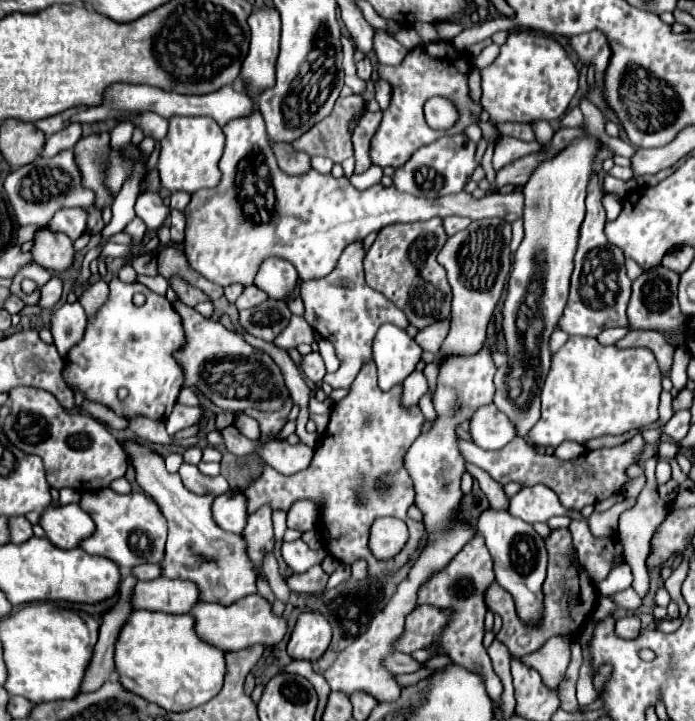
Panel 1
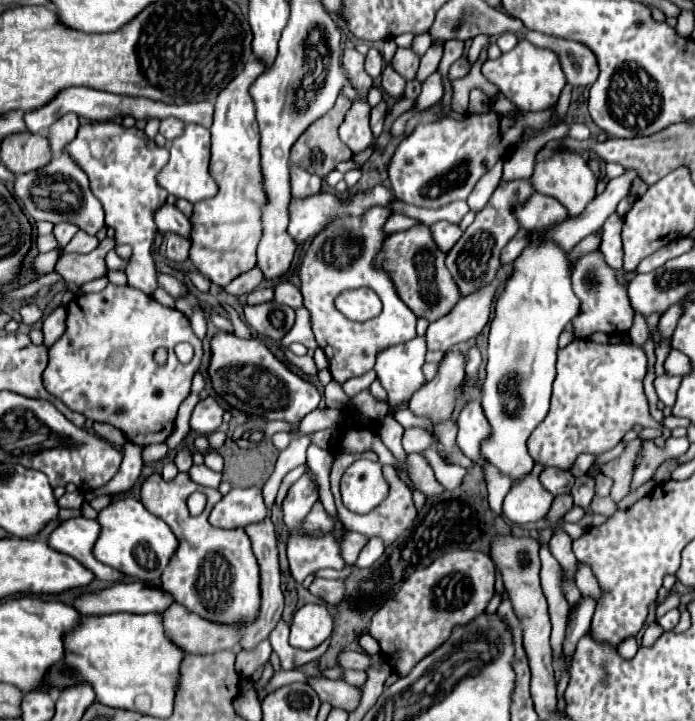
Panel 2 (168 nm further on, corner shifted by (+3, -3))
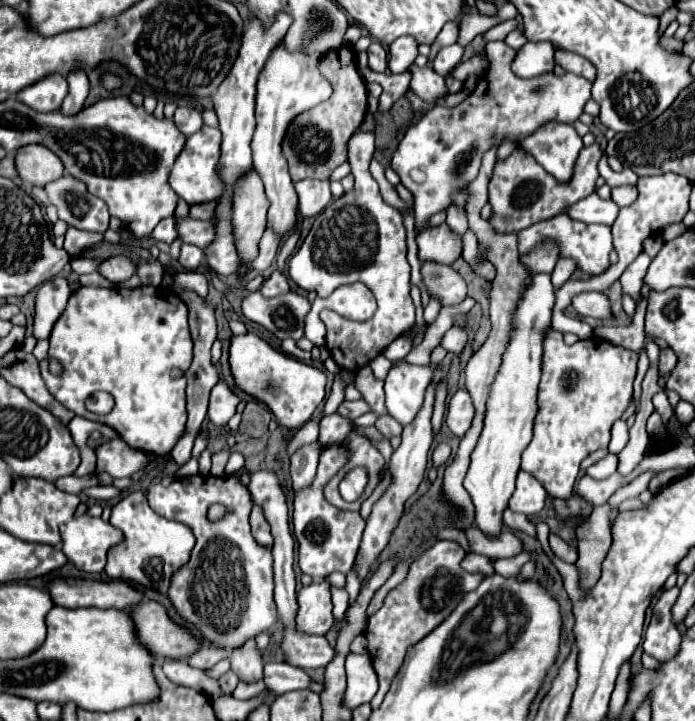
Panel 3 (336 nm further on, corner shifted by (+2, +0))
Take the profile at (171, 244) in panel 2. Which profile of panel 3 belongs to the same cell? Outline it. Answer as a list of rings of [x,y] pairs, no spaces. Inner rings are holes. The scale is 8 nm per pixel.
[[[183,243],[177,261],[179,261],[179,265],[181,265],[183,269],[187,269],[187,271],[195,271],[195,269],[201,265],[201,261],[203,261],[203,251],[201,251],[199,247],[195,247],[195,245],[187,245],[187,243]]]

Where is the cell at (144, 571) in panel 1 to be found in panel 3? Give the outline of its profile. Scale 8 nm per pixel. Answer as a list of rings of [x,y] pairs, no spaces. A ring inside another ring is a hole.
[[[81,515],[61,527],[63,553],[77,569],[87,573],[101,573],[107,549],[121,539],[123,533],[101,517]]]

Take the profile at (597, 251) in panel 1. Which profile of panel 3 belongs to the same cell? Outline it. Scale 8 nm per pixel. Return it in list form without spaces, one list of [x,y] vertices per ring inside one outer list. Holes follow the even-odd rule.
[[[549,125],[549,129],[537,129],[533,137],[521,141],[521,147],[559,183],[569,183],[583,141],[573,125]]]

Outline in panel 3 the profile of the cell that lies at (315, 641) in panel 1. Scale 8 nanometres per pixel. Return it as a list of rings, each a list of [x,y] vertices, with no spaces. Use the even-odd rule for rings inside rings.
[[[319,581],[299,591],[297,631],[303,635],[325,635],[333,625],[333,603],[329,597],[329,583]]]

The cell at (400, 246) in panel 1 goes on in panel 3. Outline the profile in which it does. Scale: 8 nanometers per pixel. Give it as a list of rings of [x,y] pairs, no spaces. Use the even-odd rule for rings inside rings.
[[[421,261],[421,279],[429,295],[437,297],[443,307],[459,305],[467,297],[467,283],[451,265]]]

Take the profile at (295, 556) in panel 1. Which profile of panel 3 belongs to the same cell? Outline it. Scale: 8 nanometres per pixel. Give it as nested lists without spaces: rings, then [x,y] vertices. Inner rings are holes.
[[[345,445],[327,447],[319,457],[319,469],[313,485],[295,495],[293,533],[299,543],[299,569],[305,575],[311,575],[315,581],[323,581],[333,571],[347,573],[355,563],[361,537],[365,531],[365,521],[361,519],[359,513],[337,509],[323,495],[327,481],[331,481],[331,477],[337,473],[337,469],[341,469],[341,465],[345,465],[347,457],[349,455]]]

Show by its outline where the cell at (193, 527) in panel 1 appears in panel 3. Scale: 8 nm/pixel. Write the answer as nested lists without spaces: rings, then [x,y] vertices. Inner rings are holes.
[[[193,475],[175,479],[167,487],[157,483],[147,489],[147,501],[157,515],[187,525],[197,539],[189,561],[173,573],[167,593],[181,619],[195,625],[205,641],[225,649],[241,647],[247,639],[257,637],[277,623],[273,601],[273,557],[271,551],[261,549],[251,535],[251,497],[237,477]],[[213,503],[221,503],[229,509],[217,523],[207,519],[207,507]]]

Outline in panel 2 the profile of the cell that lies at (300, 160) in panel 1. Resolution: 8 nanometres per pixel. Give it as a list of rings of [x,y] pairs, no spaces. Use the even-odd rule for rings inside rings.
[[[290,166],[290,180],[292,180],[294,198],[308,198],[320,192],[320,186],[322,186],[322,180],[318,176],[312,176],[310,172],[304,172],[304,168],[298,168],[298,166]]]

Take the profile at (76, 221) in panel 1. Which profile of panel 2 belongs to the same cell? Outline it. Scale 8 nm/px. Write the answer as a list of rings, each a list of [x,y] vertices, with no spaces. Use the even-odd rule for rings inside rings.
[[[60,222],[54,226],[54,236],[56,236],[58,245],[61,247],[67,245],[76,232],[78,232],[78,228],[74,224],[68,224],[68,222]]]

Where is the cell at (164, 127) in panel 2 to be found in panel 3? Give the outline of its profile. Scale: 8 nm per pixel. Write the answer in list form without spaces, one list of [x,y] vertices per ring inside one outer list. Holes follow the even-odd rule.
[[[177,107],[175,111],[175,117],[173,117],[177,129],[183,133],[183,135],[193,135],[201,129],[203,125],[203,119],[201,119],[201,111],[199,109],[193,109],[193,107]]]

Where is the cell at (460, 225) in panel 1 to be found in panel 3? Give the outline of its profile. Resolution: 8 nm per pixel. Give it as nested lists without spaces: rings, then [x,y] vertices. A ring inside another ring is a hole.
[[[447,223],[419,233],[417,245],[421,261],[437,261],[451,265],[455,259],[461,257],[461,235],[455,233]]]

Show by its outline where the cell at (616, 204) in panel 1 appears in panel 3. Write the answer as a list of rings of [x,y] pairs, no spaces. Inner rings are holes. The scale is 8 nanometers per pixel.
[[[559,259],[553,273],[551,273],[553,275],[553,285],[561,287],[573,275],[575,269],[577,269],[577,263],[573,259]]]

